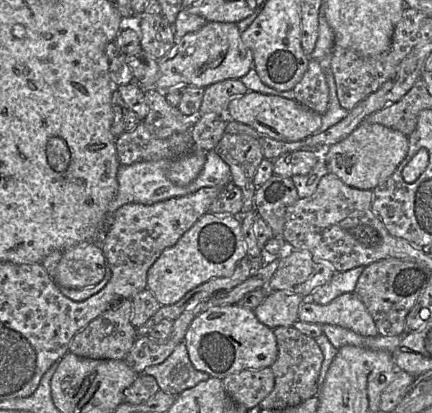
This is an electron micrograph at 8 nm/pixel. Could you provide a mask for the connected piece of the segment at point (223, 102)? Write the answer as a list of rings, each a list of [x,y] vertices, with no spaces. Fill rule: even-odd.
[[[227,79],[214,83],[204,90],[198,116],[208,114],[226,114],[231,99],[248,92],[240,79]]]

